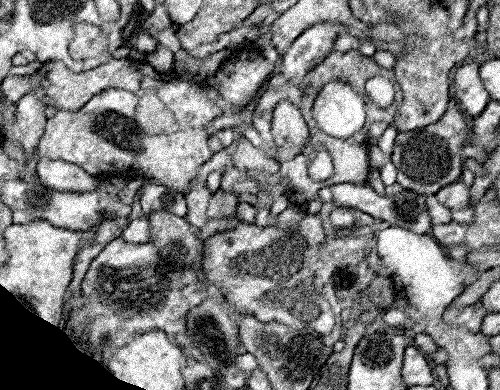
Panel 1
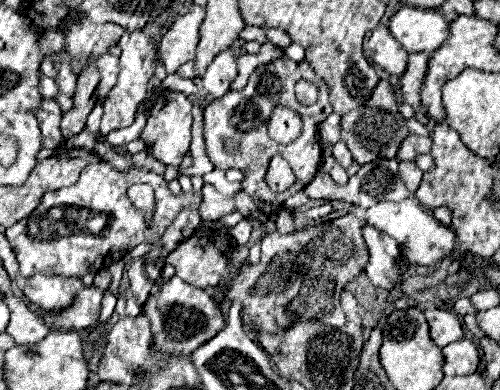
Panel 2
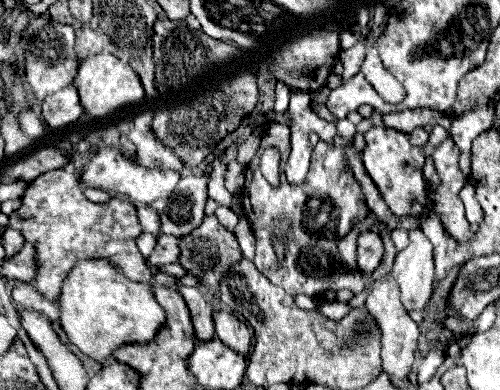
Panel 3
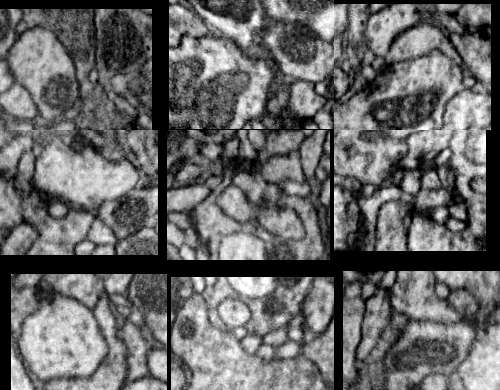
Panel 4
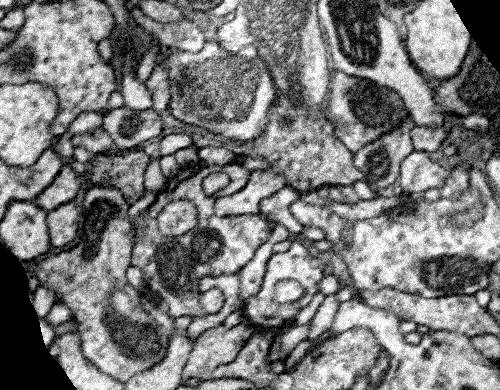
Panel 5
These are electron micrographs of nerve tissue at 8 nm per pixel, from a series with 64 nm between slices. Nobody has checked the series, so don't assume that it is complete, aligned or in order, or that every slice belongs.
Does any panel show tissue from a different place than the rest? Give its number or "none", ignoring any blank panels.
none

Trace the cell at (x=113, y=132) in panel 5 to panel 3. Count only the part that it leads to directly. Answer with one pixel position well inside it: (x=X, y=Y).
(x=182, y=213)

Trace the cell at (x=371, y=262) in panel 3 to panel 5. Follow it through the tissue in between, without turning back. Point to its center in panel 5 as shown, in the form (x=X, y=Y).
(x=212, y=302)

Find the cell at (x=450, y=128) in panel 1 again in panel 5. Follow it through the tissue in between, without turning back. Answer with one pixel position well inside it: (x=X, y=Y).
(x=126, y=172)

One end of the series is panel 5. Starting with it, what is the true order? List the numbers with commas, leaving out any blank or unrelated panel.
5, 3, 2, 4, 1

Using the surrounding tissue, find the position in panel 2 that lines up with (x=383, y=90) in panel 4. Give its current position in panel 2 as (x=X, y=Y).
(x=94, y=250)

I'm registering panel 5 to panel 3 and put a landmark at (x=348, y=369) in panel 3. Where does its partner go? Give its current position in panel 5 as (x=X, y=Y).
(x=109, y=349)

